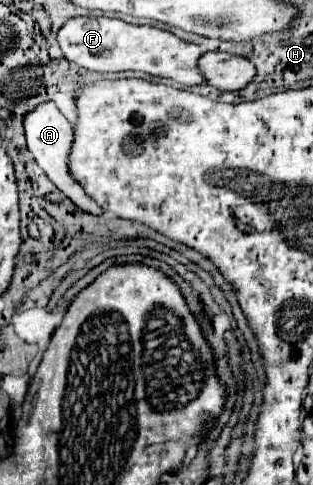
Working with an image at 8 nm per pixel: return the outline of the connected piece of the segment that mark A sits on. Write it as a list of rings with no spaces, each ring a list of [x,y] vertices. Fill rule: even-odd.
[[[44,102],[40,106],[36,106],[36,110],[28,112],[24,116],[24,130],[26,130],[26,140],[28,140],[28,150],[32,152],[34,160],[38,162],[38,166],[46,172],[46,176],[84,212],[100,216],[104,214],[104,210],[90,198],[86,196],[84,188],[80,188],[80,184],[76,184],[76,180],[72,180],[70,172],[68,172],[68,154],[72,148],[72,136],[74,136],[74,128],[70,126],[70,122],[66,120],[66,116],[56,108],[54,102]]]

